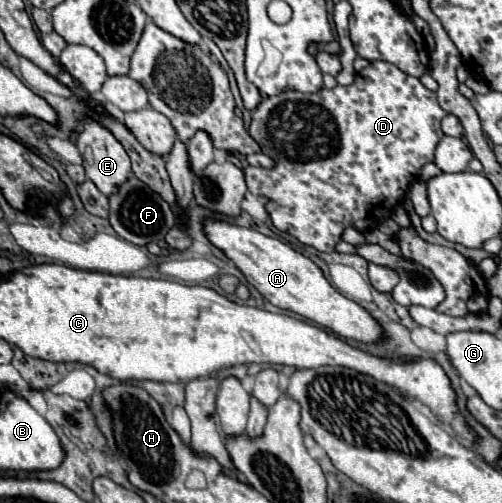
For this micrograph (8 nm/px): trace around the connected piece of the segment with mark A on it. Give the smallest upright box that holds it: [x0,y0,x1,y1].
[204,219,384,343]

